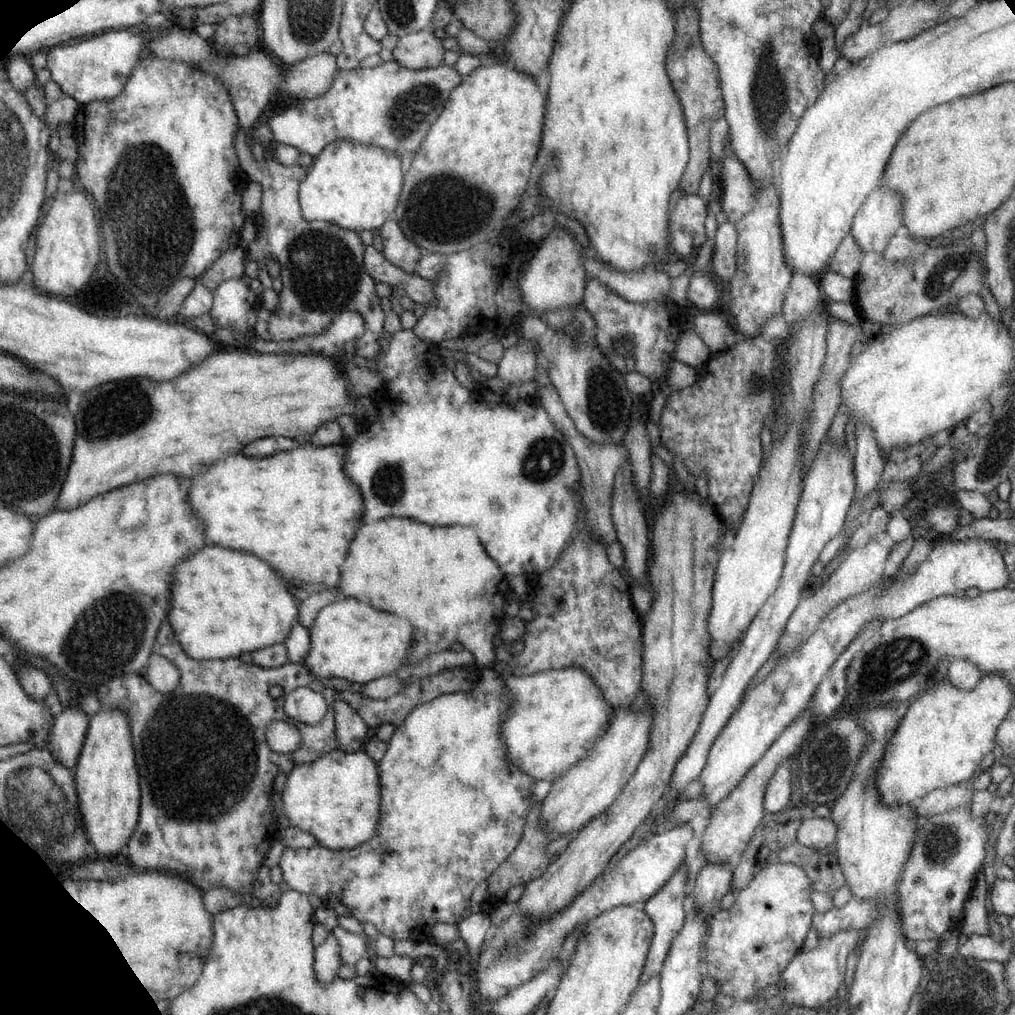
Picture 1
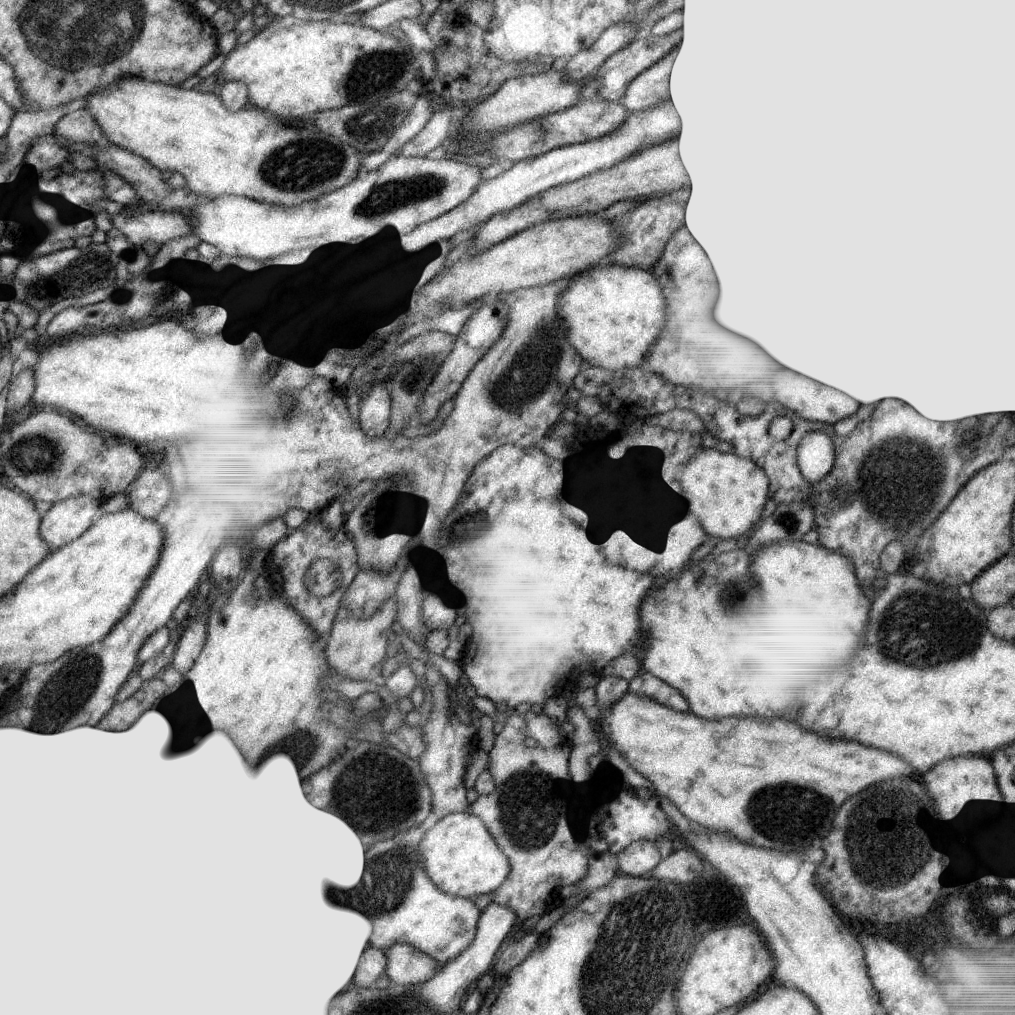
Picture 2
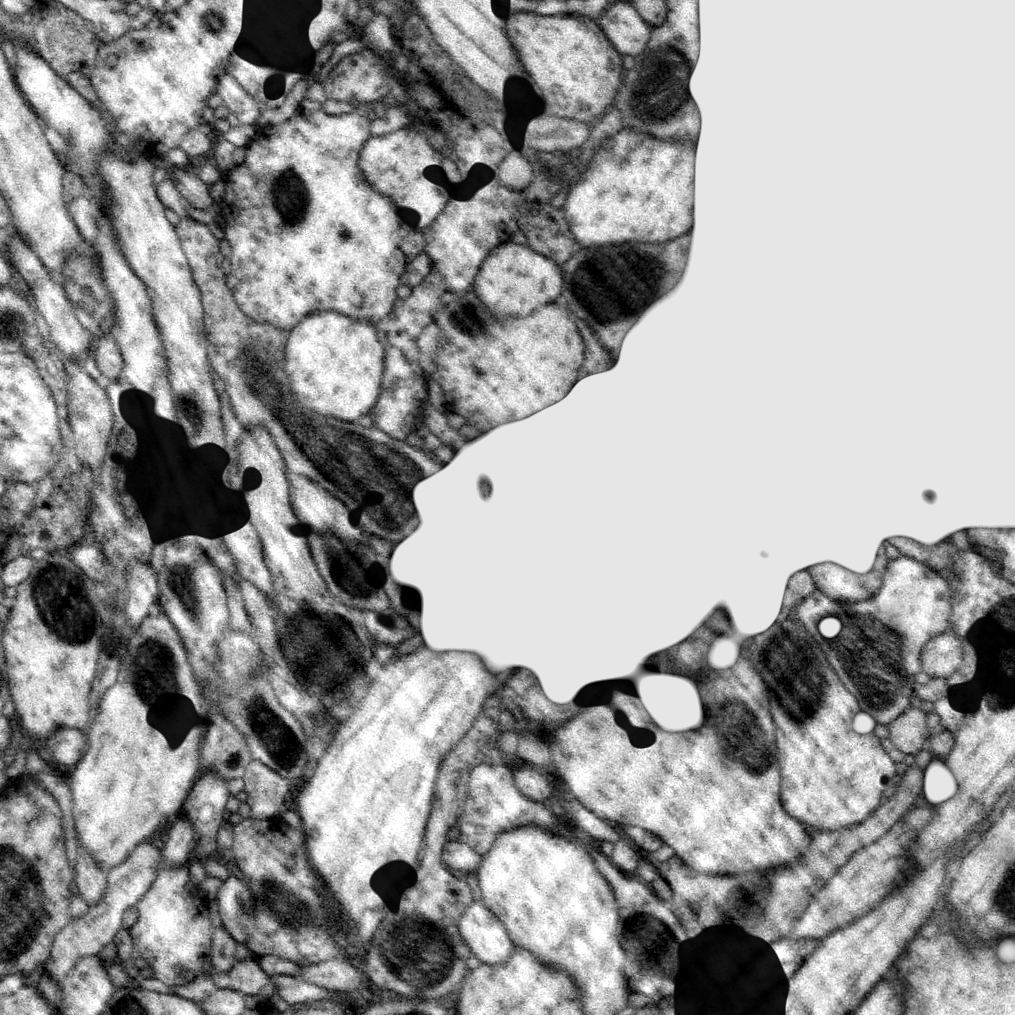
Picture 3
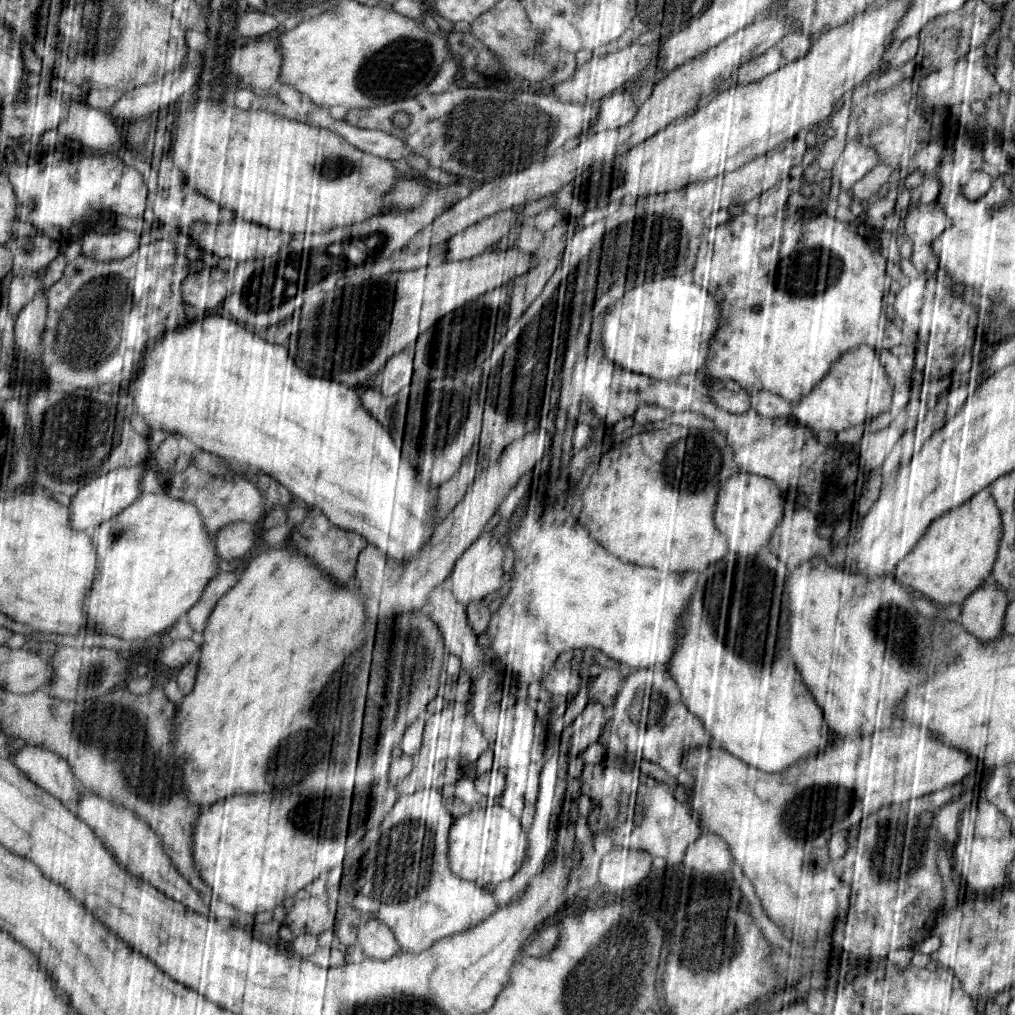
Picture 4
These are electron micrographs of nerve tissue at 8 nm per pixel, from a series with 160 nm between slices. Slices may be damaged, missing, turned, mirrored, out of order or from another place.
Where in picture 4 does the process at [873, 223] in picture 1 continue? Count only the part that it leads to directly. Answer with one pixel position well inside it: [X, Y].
[112, 493]

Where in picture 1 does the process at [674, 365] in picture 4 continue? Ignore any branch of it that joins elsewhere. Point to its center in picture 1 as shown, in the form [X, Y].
[555, 717]

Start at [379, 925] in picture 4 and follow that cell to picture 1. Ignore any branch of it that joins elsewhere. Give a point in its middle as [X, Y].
[249, 80]

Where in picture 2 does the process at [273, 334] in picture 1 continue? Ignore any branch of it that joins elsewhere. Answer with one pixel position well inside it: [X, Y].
[526, 812]

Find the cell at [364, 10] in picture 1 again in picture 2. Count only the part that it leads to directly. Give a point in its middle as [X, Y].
[367, 965]

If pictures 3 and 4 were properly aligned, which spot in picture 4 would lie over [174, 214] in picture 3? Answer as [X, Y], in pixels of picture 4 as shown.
[780, 156]

